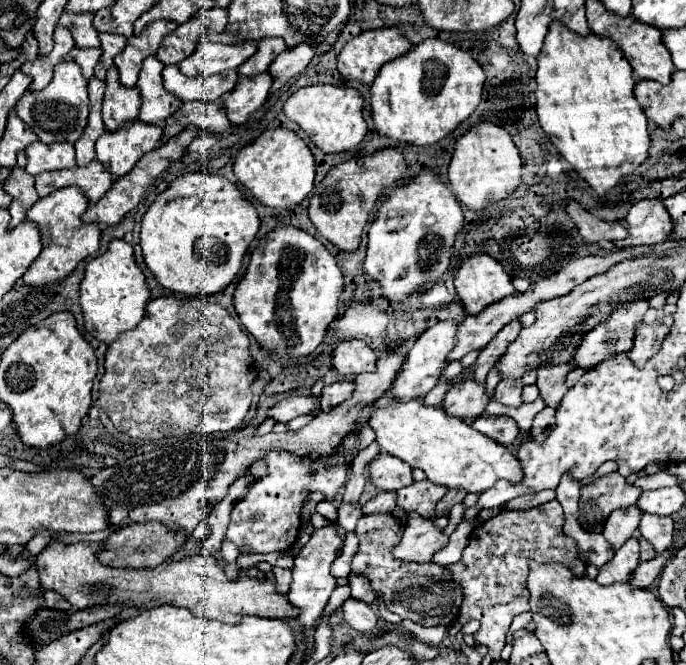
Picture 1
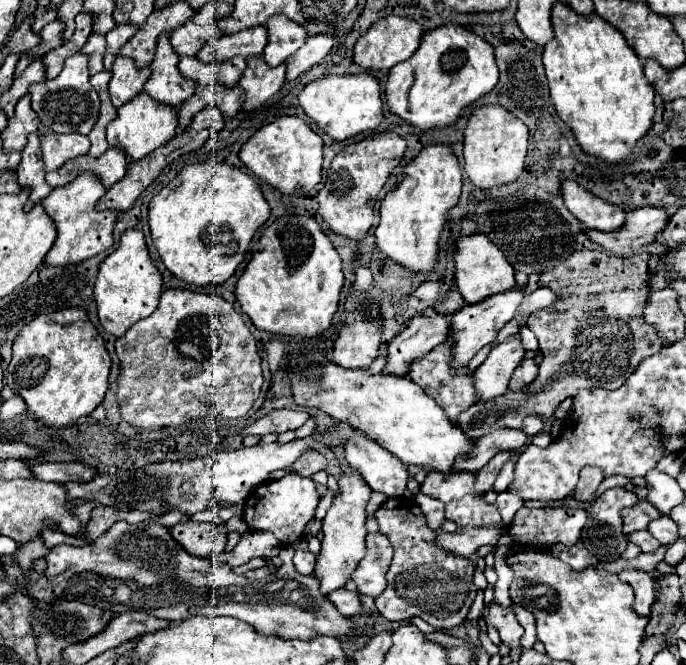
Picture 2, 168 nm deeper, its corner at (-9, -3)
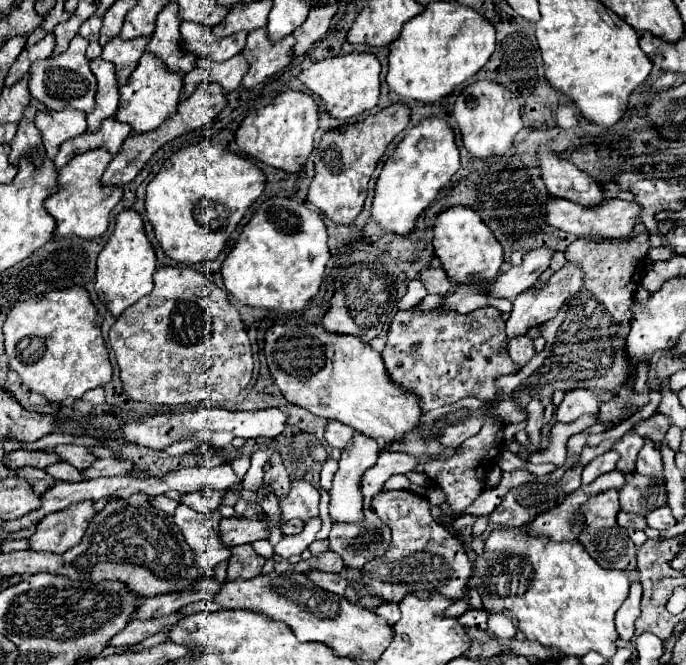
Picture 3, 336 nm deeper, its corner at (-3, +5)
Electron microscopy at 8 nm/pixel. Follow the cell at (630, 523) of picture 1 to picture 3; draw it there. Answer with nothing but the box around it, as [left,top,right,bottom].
[620,473,664,515]

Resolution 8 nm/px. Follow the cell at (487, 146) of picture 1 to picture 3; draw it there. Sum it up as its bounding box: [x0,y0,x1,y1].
[454,81,522,159]

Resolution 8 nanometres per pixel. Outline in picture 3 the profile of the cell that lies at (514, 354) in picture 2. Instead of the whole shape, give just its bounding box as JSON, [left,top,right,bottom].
[506,263,582,343]

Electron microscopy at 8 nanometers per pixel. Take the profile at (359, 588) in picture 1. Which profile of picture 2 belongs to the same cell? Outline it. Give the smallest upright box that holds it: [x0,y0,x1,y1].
[352,531,394,597]

